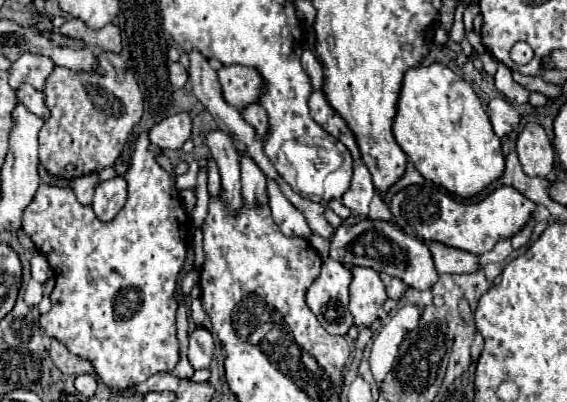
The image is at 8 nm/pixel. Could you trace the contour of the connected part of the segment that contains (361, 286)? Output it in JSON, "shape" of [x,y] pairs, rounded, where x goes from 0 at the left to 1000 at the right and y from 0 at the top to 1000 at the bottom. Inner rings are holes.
{"shape":[[[623,664],[619,699],[619,754],[616,774],[623,784],[626,808],[658,813],[668,794],[668,769],[683,744],[679,709],[665,674],[651,664]]]}

